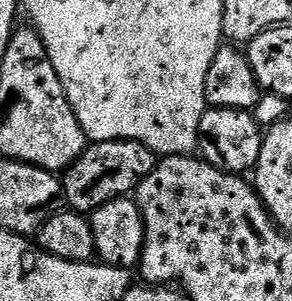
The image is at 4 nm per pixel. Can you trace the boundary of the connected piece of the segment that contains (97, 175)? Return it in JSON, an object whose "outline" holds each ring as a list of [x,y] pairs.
{"outline":[[[116,140],[115,142],[99,142],[91,145],[86,153],[65,171],[64,174],[64,198],[70,201],[75,211],[93,212],[100,208],[108,200],[130,196],[137,191],[138,186],[143,180],[153,172],[156,165],[156,155],[153,150],[145,146],[143,142],[125,142]]]}

